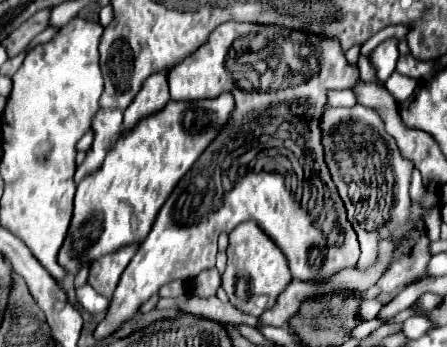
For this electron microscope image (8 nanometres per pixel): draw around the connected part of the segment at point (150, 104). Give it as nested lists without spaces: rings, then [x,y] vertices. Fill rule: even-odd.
[[[162,70],[162,72],[152,74],[144,82],[144,86],[136,94],[134,102],[124,110],[124,130],[130,130],[138,120],[142,120],[166,106],[166,102],[170,100],[166,76],[168,76],[168,70]]]

